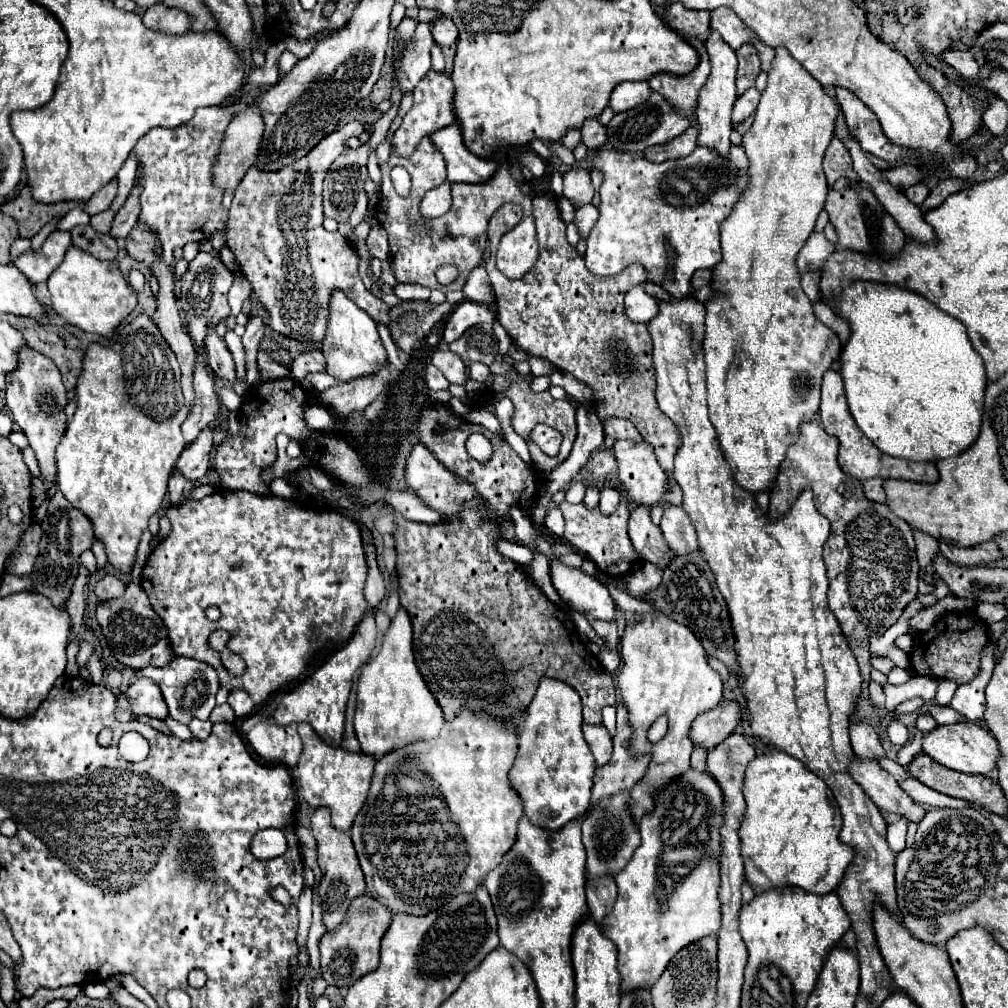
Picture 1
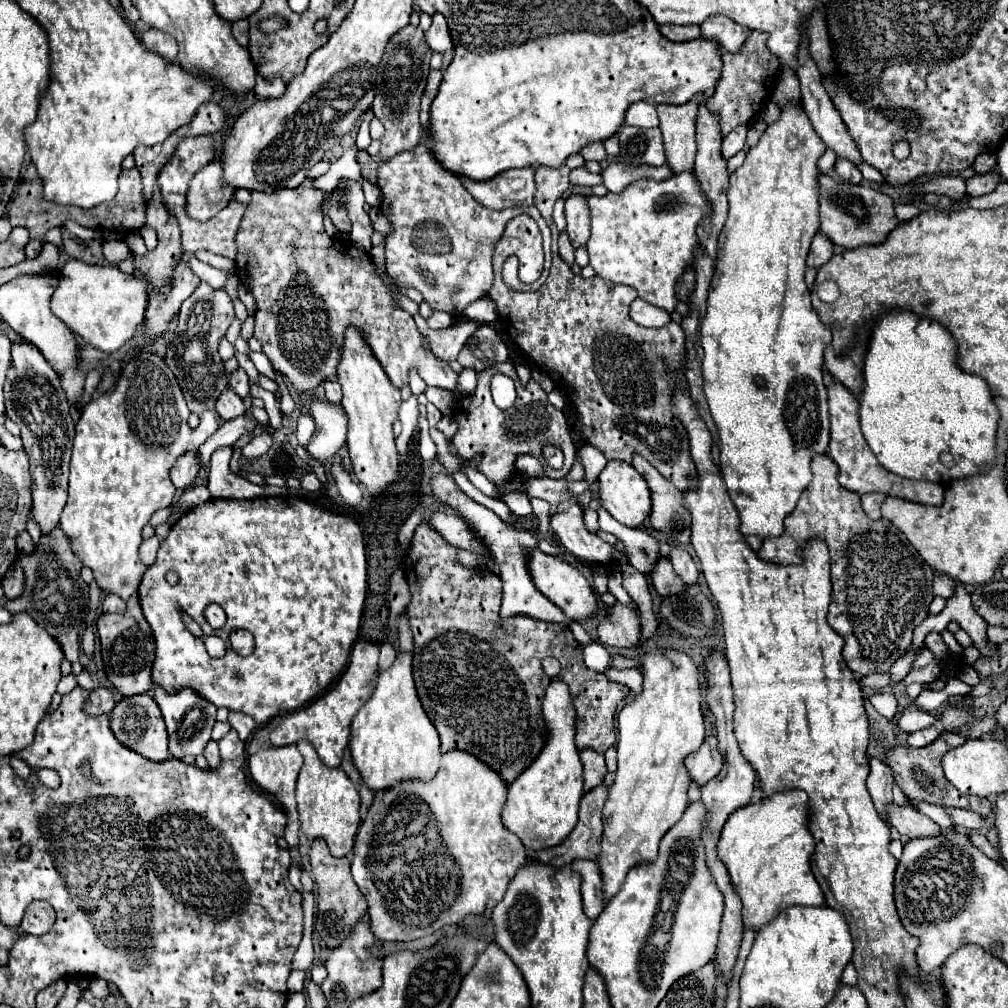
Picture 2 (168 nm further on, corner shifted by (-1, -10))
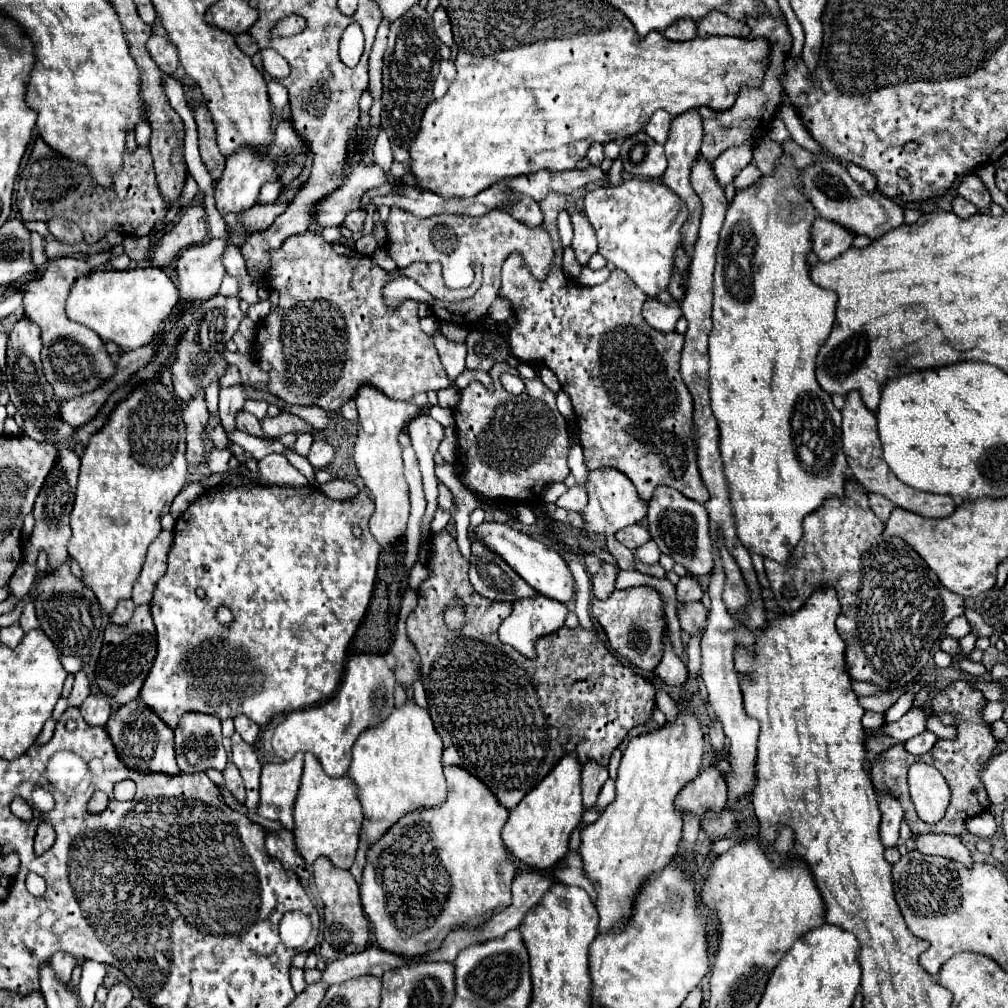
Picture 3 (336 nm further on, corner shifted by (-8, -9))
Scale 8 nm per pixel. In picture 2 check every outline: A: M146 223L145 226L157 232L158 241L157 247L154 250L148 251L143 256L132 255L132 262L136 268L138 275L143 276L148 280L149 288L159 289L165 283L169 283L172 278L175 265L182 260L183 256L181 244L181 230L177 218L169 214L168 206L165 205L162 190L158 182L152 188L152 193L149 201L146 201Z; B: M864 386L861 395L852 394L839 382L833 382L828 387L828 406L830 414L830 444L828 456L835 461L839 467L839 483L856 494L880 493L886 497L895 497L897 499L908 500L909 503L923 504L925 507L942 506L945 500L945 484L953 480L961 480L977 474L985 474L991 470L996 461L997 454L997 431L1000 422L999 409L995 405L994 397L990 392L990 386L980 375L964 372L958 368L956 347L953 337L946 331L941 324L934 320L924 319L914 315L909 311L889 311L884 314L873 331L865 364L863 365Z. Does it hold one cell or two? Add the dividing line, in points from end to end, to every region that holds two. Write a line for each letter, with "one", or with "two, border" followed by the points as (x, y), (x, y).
A: one
B: two, border (857, 396), (859, 424), (862, 435), (872, 454), (880, 464), (902, 477), (944, 484)

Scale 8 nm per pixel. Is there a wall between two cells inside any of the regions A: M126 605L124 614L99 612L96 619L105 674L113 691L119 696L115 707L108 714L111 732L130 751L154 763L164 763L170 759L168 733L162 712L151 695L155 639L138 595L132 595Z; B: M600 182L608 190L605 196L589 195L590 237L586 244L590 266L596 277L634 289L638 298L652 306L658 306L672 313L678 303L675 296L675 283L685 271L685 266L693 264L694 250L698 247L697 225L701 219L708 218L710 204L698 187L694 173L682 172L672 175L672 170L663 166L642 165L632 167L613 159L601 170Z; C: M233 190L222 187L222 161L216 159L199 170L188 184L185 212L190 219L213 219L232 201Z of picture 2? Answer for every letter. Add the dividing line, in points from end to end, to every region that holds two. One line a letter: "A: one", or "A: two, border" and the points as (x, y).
A: two, border (150, 693), (145, 692), (119, 698)
B: two, border (672, 175), (663, 180), (641, 177), (628, 183), (617, 192), (608, 192)
C: one

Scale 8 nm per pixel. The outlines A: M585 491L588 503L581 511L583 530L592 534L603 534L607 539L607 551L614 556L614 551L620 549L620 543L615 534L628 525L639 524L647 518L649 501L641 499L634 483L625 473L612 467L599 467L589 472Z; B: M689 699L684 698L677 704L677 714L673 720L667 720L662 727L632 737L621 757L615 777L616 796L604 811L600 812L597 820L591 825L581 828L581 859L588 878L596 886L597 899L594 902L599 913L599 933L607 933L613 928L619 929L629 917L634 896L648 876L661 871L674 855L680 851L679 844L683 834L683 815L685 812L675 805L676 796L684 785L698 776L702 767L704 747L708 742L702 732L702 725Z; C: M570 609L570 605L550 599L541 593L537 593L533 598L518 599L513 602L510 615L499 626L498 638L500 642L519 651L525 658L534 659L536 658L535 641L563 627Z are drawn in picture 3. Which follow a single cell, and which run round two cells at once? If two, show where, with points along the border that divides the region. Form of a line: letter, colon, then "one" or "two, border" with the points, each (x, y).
A: one
B: one
C: one

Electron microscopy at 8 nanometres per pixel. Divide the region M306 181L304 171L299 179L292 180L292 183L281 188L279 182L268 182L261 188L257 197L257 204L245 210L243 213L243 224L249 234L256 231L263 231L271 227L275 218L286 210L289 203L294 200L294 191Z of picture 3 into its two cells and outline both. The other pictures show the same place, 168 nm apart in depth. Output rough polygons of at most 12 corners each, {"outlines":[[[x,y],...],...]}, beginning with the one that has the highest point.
{"outlines":[[[306,181],[283,187],[278,201],[255,204],[243,213],[249,234],[271,227],[275,218],[294,200],[294,191]],[[279,182],[261,188],[257,204],[278,201],[282,194]]]}

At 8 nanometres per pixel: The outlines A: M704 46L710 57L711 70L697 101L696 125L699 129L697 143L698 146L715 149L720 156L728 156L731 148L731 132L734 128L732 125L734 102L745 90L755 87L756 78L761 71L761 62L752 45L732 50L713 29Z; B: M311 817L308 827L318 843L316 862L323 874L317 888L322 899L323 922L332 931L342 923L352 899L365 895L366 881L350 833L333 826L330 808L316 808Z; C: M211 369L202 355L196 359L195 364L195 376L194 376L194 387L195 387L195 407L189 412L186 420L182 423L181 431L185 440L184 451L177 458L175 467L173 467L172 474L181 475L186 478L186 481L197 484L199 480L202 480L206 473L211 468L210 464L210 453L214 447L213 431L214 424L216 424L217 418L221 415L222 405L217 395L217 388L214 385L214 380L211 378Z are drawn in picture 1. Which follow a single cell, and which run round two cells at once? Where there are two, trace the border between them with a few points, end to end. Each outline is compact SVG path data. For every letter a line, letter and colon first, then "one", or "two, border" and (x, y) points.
A: two, border (735, 50), (736, 91), (739, 94)
B: one
C: two, border (211, 428), (207, 426), (187, 445)

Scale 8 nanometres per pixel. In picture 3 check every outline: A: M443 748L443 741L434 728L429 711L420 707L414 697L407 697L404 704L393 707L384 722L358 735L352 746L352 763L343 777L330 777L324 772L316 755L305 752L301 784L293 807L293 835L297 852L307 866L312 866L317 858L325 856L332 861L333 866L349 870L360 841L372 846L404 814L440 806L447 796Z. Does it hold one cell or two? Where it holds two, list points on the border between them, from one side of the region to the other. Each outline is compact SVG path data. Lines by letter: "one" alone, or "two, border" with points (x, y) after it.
A: two, border (347, 774), (356, 786), (356, 796), (363, 812), (360, 840)

